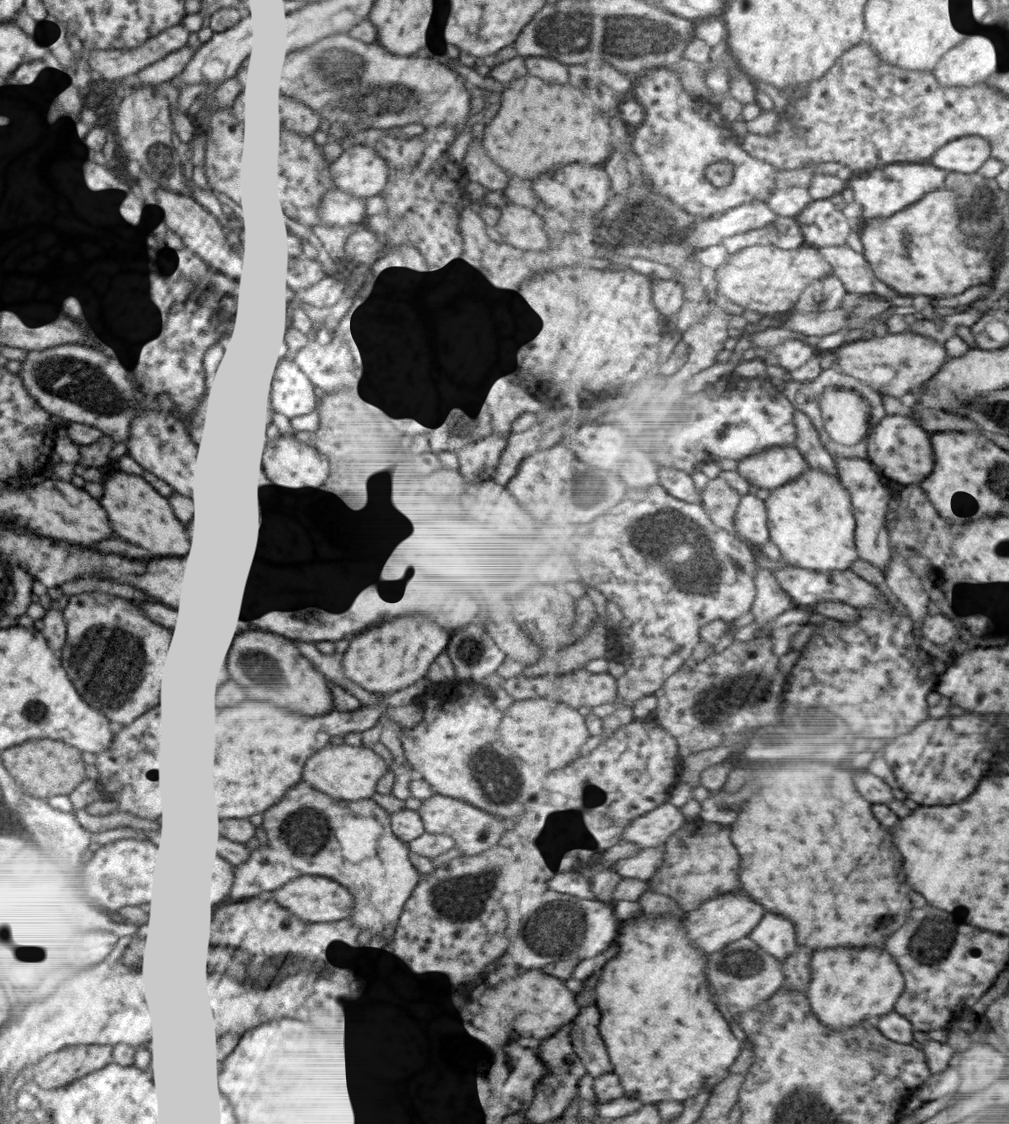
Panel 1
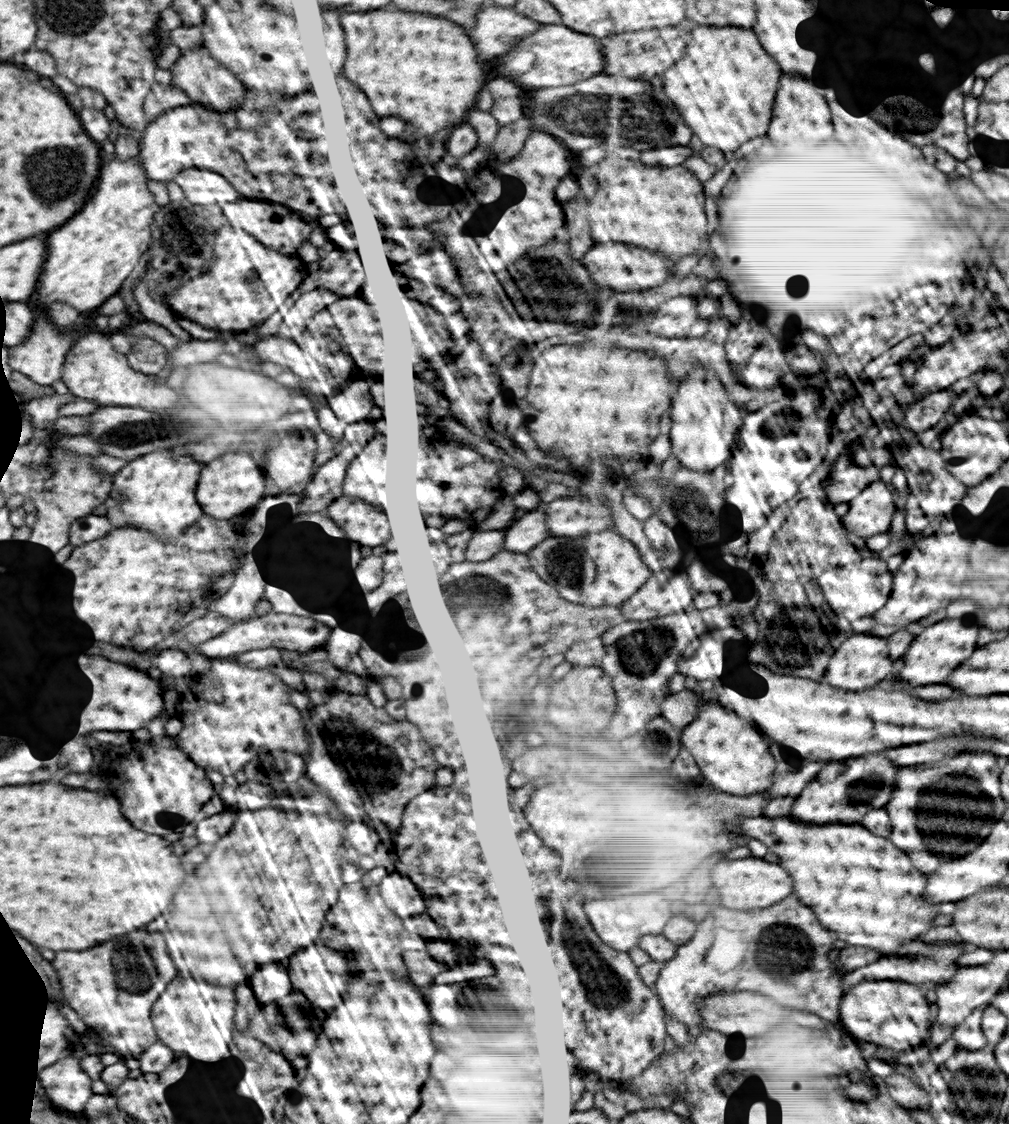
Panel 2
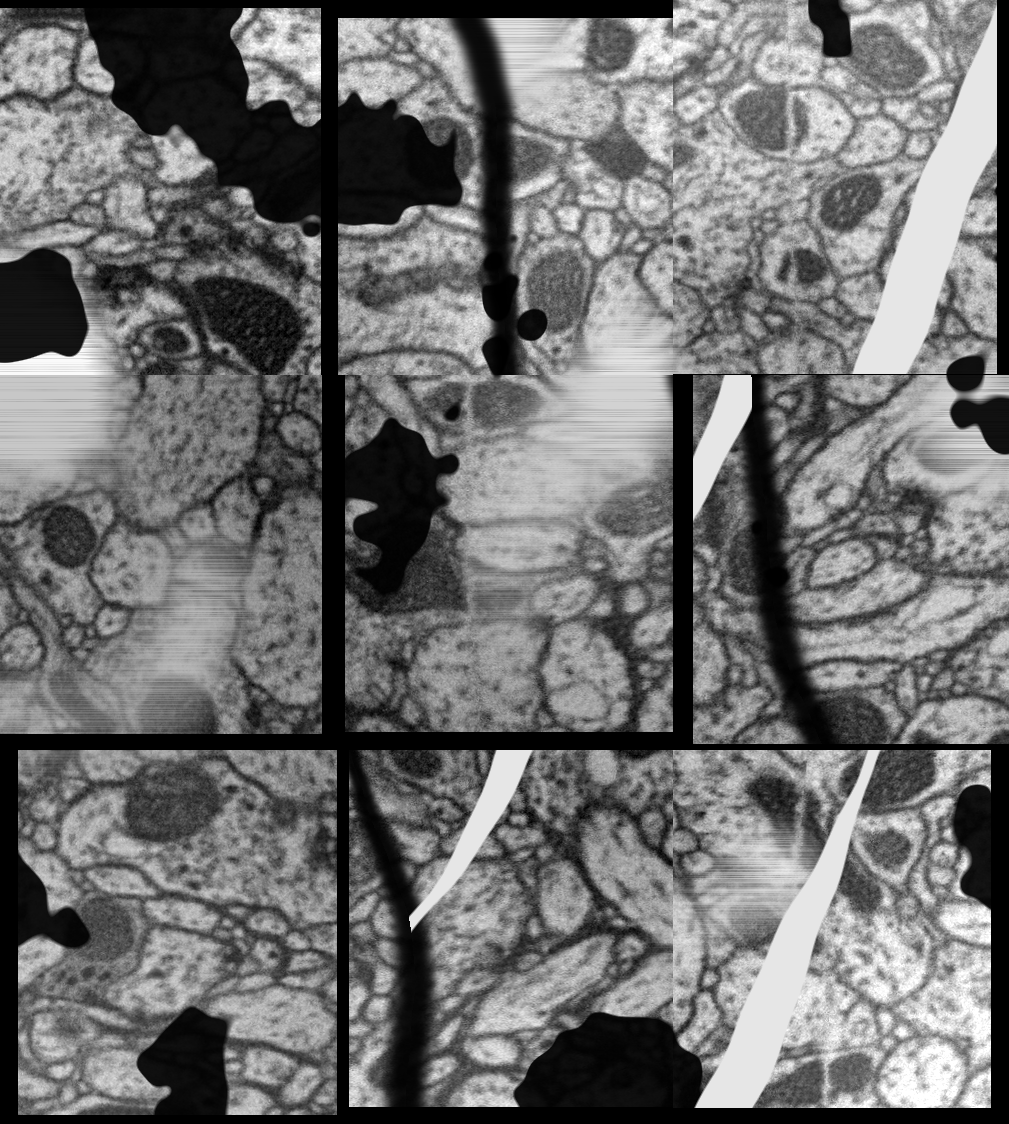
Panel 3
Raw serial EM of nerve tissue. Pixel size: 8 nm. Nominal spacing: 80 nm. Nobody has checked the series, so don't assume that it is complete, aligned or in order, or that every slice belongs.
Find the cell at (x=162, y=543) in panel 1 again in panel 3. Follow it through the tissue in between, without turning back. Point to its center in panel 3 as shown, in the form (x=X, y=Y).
(x=851, y=558)

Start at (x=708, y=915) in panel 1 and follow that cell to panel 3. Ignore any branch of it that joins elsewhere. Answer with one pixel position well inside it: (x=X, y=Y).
(x=234, y=510)

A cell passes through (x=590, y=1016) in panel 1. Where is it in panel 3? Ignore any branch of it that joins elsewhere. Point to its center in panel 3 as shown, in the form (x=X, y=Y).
(x=705, y=1018)

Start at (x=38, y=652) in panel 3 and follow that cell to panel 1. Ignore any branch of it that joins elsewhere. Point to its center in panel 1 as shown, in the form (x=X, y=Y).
(x=980, y=1065)

